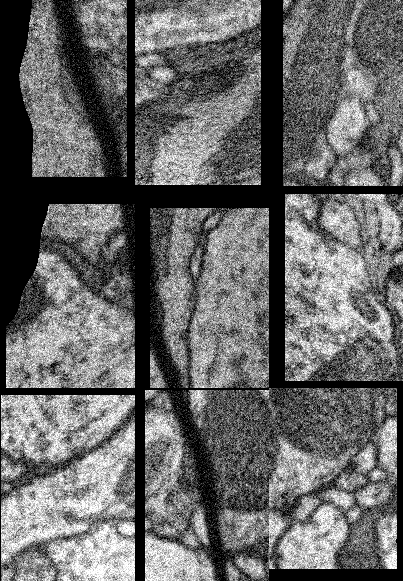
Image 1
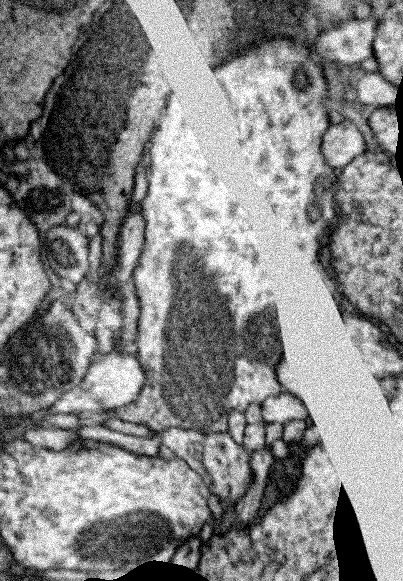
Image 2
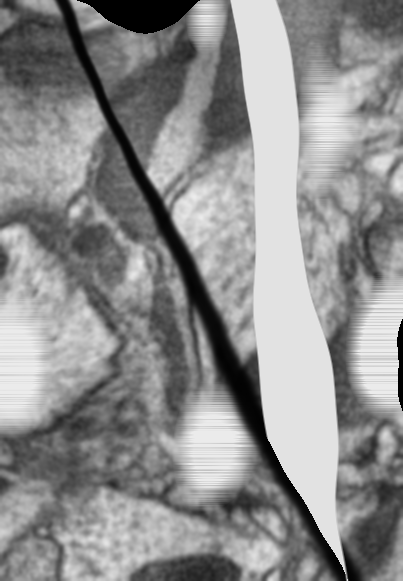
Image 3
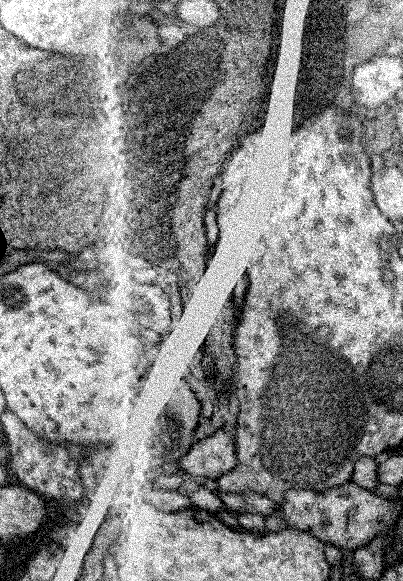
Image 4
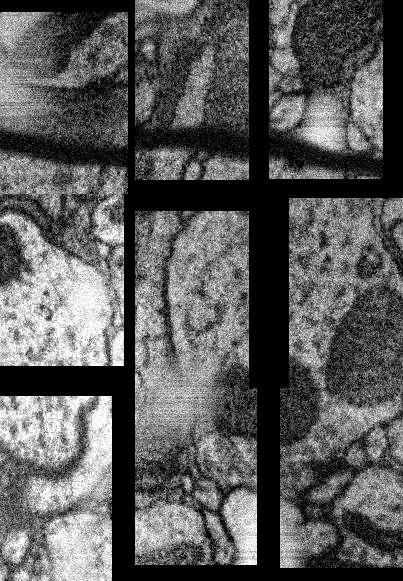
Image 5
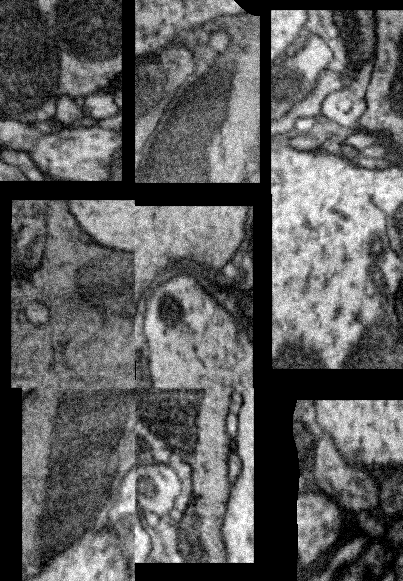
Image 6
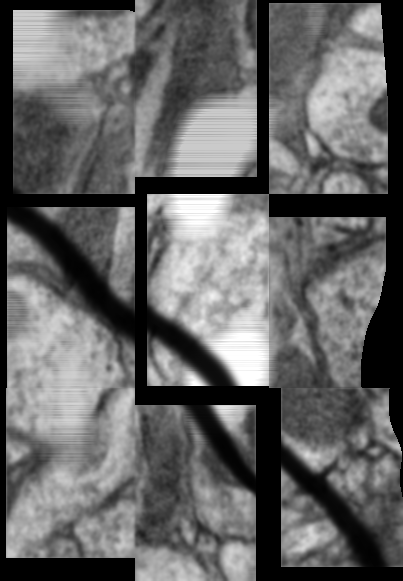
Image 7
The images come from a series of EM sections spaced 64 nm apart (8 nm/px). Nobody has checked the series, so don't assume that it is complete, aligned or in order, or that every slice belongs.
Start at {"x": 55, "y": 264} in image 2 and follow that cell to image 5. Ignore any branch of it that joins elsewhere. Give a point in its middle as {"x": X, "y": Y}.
{"x": 117, "y": 218}

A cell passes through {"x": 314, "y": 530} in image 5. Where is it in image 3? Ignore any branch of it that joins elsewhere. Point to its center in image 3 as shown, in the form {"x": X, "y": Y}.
{"x": 133, "y": 554}

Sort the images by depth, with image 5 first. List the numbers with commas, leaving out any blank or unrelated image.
5, 7, 1, 3, 6, 4, 2

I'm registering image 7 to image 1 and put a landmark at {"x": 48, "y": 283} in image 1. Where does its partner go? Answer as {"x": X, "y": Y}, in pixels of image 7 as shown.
{"x": 25, "y": 294}

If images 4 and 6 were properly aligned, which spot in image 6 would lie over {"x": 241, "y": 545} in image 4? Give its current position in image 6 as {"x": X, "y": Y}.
{"x": 359, "y": 172}

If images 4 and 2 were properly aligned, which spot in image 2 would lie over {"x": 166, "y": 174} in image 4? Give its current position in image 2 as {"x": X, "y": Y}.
{"x": 110, "y": 116}

